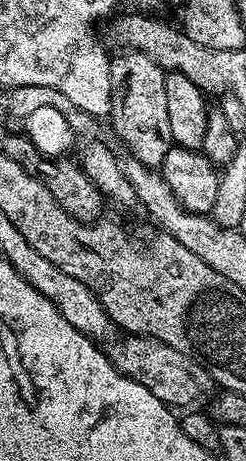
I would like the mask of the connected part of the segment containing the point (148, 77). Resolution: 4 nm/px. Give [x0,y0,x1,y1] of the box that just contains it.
[108,50,174,169]

